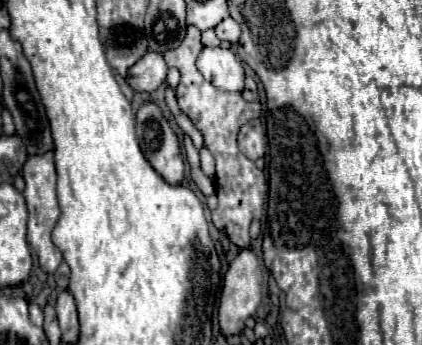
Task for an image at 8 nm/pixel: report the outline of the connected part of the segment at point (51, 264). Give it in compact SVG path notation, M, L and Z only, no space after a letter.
M47 151L43 155L33 155L27 159L27 163L23 165L23 179L25 179L25 201L27 201L27 209L29 209L29 223L27 223L27 241L29 245L35 249L39 265L45 273L55 273L55 269L61 265L63 257L61 251L53 245L51 241L51 233L53 227L61 215L59 203L57 203L57 193L55 193L55 183L57 183L57 173L55 173L55 165L53 165L53 153Z

